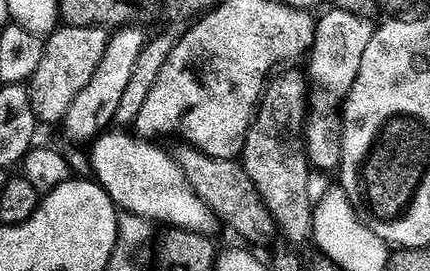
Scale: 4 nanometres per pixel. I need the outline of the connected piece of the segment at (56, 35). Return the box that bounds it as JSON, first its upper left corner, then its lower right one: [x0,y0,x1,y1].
[28,25,110,127]

